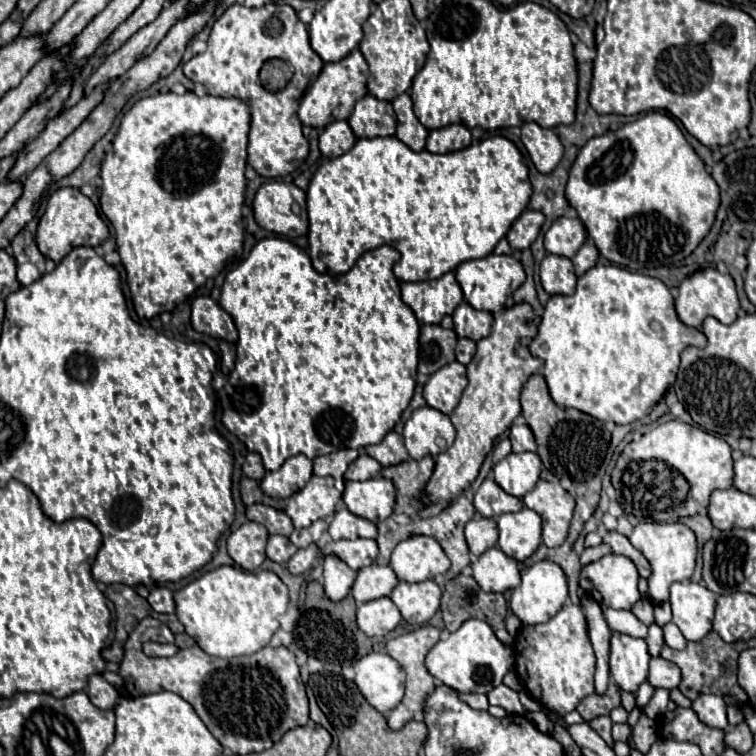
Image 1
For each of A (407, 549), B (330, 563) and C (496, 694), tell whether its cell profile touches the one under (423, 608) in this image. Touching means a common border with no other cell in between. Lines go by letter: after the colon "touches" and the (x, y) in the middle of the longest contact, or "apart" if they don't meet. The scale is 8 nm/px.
A: touches (416, 582)
B: apart
C: apart

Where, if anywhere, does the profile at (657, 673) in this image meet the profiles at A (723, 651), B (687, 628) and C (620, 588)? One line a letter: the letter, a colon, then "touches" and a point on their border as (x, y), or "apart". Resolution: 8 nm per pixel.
A: touches (677, 666)
B: apart
C: apart

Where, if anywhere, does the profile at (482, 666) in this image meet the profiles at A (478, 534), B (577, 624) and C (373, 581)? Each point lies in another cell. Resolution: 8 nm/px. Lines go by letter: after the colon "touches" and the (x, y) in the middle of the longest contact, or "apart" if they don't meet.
A: apart
B: touches (514, 656)
C: apart

